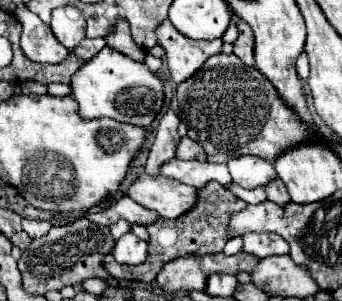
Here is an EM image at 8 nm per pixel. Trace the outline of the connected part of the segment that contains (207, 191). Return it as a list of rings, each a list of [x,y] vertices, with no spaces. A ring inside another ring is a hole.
[[[207,183],[205,187],[197,189],[197,203],[181,217],[177,219],[159,219],[157,223],[149,223],[149,255],[143,265],[127,267],[117,265],[113,255],[105,255],[105,269],[115,279],[129,279],[129,281],[153,281],[161,267],[177,257],[183,255],[207,255],[207,253],[219,253],[223,251],[225,243],[231,239],[229,235],[229,219],[233,213],[245,209],[247,203],[243,199],[237,199],[229,189],[223,189],[219,183]]]

